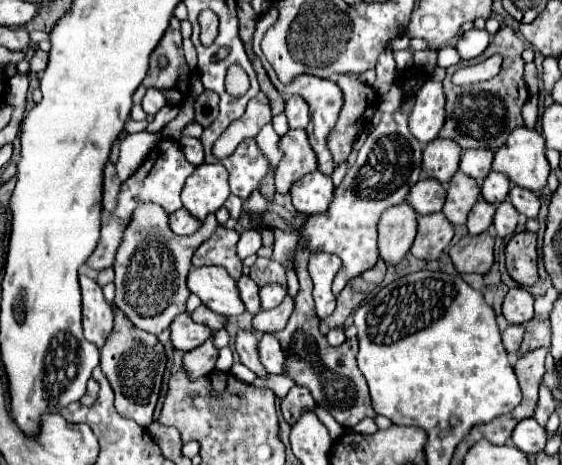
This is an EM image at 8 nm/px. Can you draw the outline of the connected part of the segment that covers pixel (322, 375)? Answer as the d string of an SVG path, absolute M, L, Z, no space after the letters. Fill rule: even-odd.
M303 255L297 257L299 259L299 293L295 297L295 311L291 313L291 319L287 321L285 329L275 333L277 341L281 343L281 347L287 353L287 375L291 379L295 379L297 385L303 385L311 391L311 395L315 397L315 401L325 407L339 425L351 429L353 425L357 425L361 419L365 417L377 417L373 405L371 405L371 395L369 395L369 387L367 381L363 379L361 371L357 369L357 339L347 339L343 345L339 347L331 347L327 343L327 339L319 333L319 317L315 315L315 307L313 307L313 283L311 277L307 273L307 257Z

